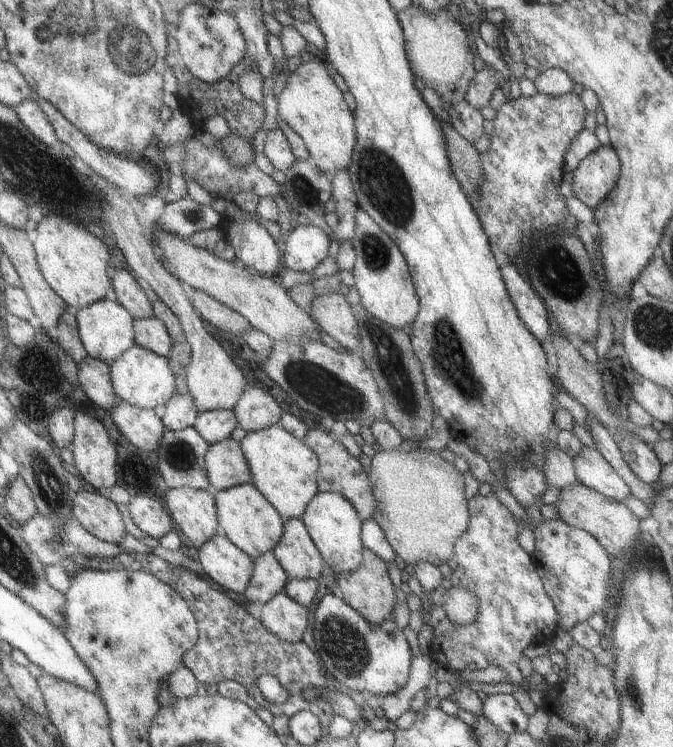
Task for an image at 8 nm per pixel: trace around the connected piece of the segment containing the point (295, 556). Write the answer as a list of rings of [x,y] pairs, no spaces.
[[[301,517],[285,521],[282,536],[272,552],[290,579],[317,580],[326,565]]]

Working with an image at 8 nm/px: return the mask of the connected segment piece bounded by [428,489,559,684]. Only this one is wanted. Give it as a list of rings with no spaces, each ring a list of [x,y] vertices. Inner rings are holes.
[[[492,489],[491,495],[482,496],[477,493],[472,499],[467,501],[469,510],[469,521],[467,529],[456,539],[454,543],[454,558],[458,566],[449,579],[445,579],[431,592],[432,606],[434,606],[428,622],[432,626],[434,646],[446,656],[446,667],[460,670],[480,670],[488,666],[498,666],[506,672],[507,682],[512,684],[522,684],[524,678],[519,669],[519,660],[524,650],[534,644],[542,636],[542,640],[550,640],[559,630],[557,626],[558,611],[544,590],[544,585],[540,580],[537,568],[525,550],[520,548],[517,541],[517,532],[520,527],[514,520],[514,514],[498,501],[495,491]],[[461,586],[472,591],[478,599],[478,614],[474,622],[460,626],[450,622],[445,617],[442,608],[442,597],[450,587]]]

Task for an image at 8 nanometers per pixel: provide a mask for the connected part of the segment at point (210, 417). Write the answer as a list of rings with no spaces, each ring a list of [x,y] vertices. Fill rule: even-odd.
[[[214,409],[199,413],[193,427],[211,445],[231,436],[237,427],[237,418],[232,409]]]

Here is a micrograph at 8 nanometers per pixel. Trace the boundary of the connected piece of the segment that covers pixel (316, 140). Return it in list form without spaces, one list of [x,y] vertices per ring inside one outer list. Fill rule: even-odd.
[[[315,56],[310,61],[304,61],[300,63],[296,70],[290,72],[286,77],[287,81],[285,87],[280,91],[277,106],[277,127],[282,125],[288,125],[306,145],[309,152],[308,160],[323,170],[326,174],[334,174],[336,171],[344,169],[350,162],[352,151],[354,150],[356,129],[354,122],[353,110],[348,107],[346,101],[344,101],[343,92],[336,87],[334,79],[328,74],[325,61]]]

